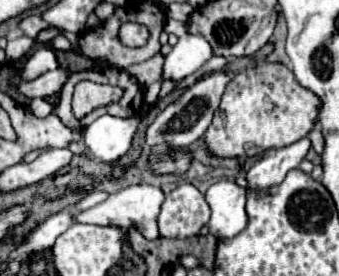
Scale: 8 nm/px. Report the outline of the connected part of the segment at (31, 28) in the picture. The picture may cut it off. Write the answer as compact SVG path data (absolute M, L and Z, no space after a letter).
M24 17L20 23L18 23L18 29L22 29L24 31L24 35L28 35L28 37L36 37L38 35L38 31L42 31L42 29L46 29L48 27L48 23L44 21L44 19L40 19L40 17Z

